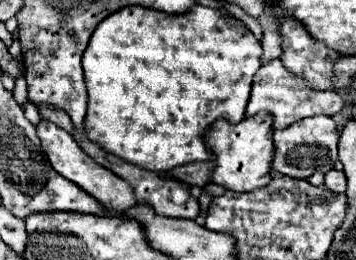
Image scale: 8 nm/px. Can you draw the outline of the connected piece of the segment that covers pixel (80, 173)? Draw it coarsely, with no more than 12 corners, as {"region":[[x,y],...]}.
{"region":[[41,120],[51,166],[111,210],[135,204],[133,190],[91,160],[71,134]]}

